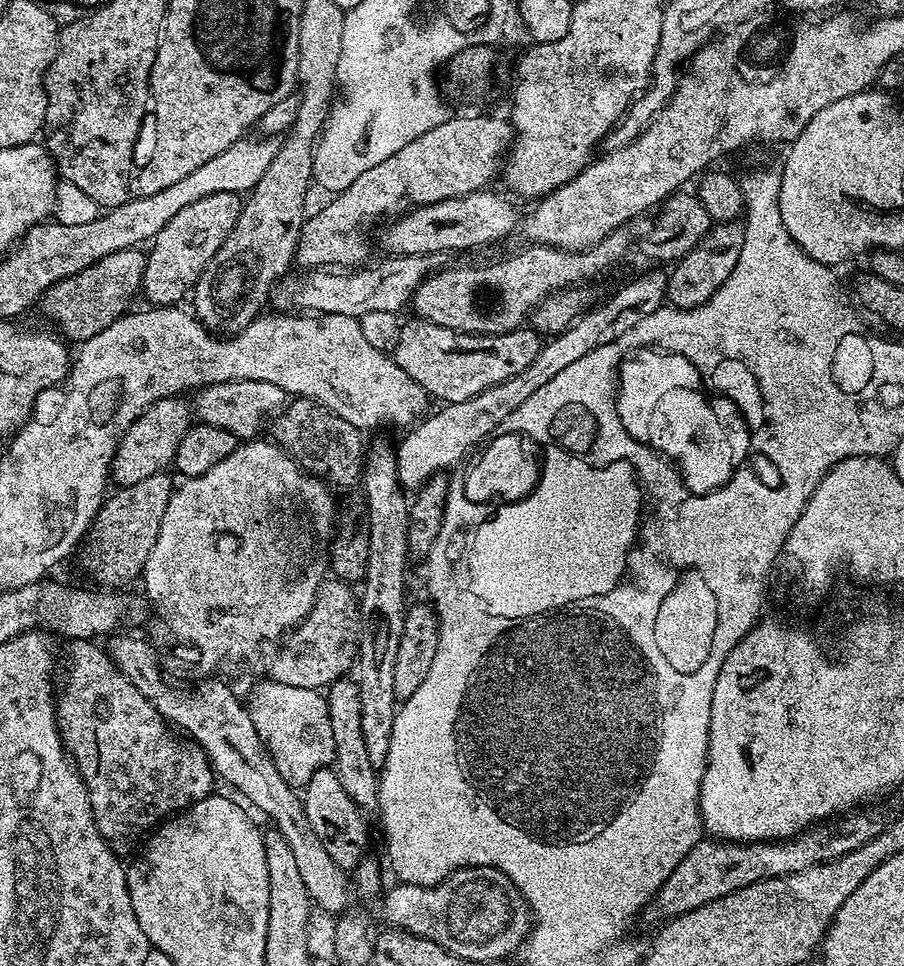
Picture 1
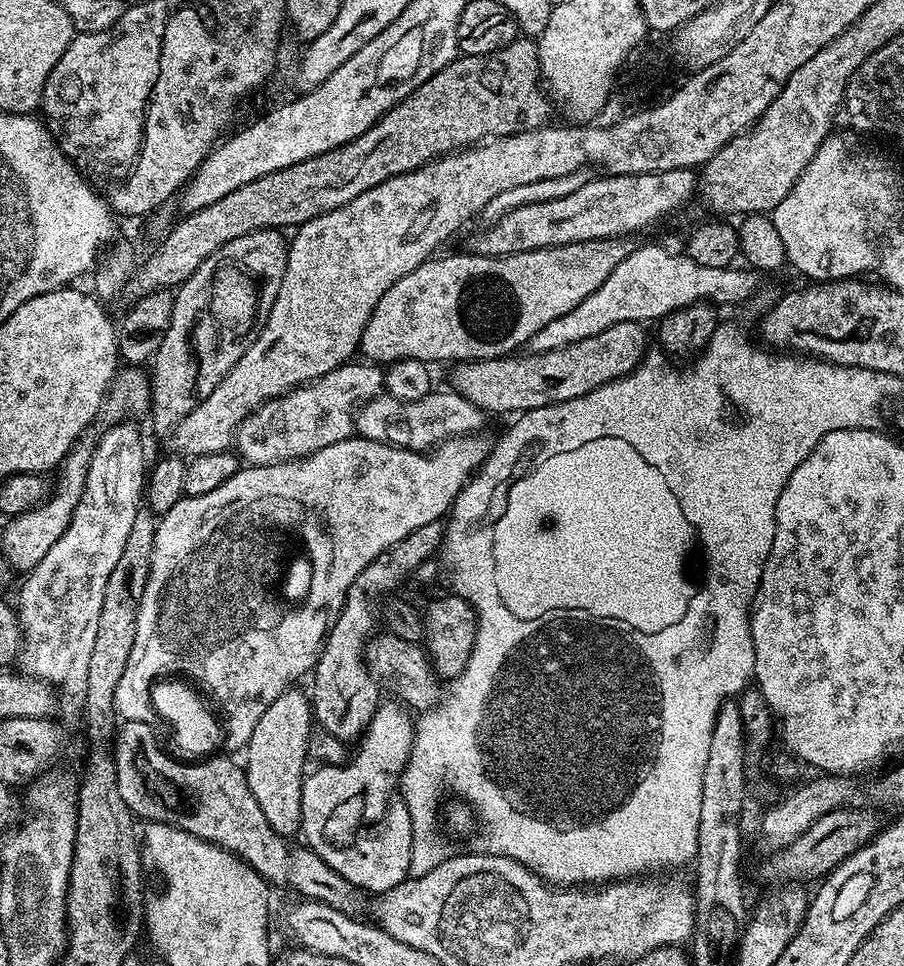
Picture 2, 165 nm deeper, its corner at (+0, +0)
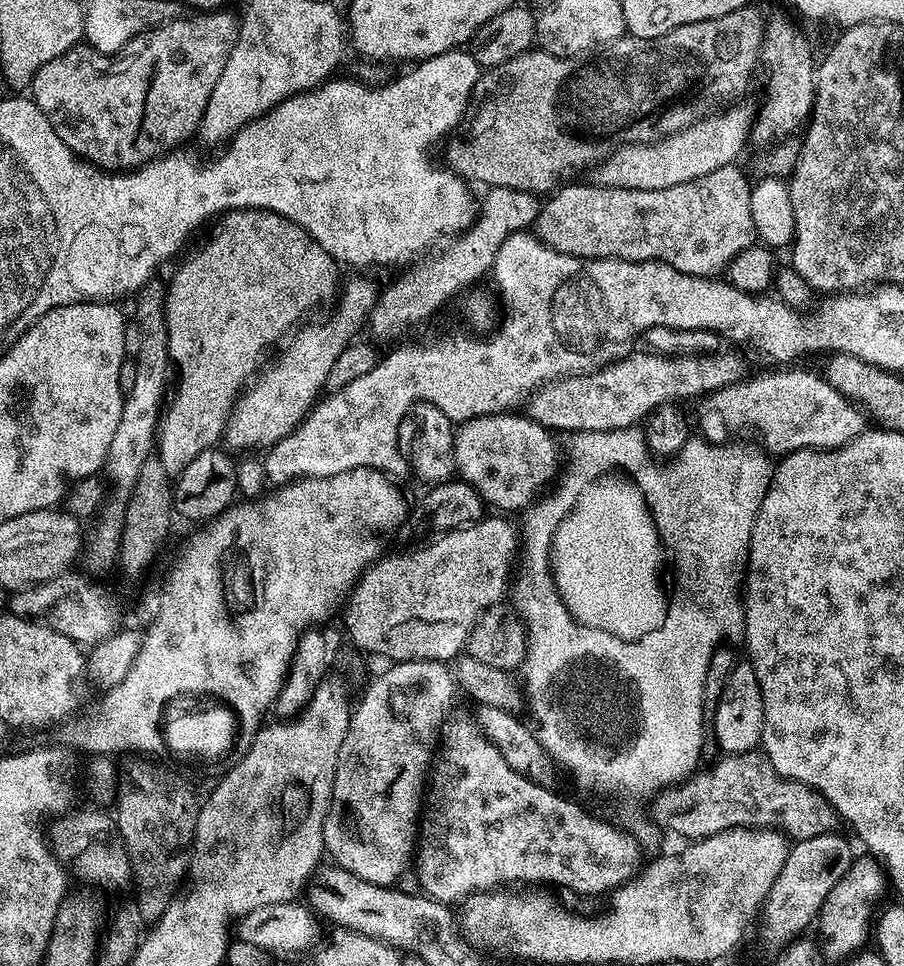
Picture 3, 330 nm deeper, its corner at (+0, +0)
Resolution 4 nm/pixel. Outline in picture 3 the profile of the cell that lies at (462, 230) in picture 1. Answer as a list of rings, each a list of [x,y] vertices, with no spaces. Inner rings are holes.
[[[727,164],[712,171],[711,174],[706,174],[703,178],[694,178],[694,182],[682,182],[682,186],[666,186],[666,190],[626,190],[625,188],[602,188],[595,182],[589,182],[589,184],[568,182],[557,188],[541,203],[540,213],[534,225],[534,234],[546,246],[550,246],[562,254],[570,254],[583,260],[639,260],[641,262],[655,260],[674,266],[674,270],[678,270],[682,274],[716,278],[727,269],[728,264],[735,256],[742,254],[742,250],[753,247],[754,241],[757,239],[754,218],[750,218],[750,194],[753,185],[748,184],[747,178],[738,169],[736,164]]]

